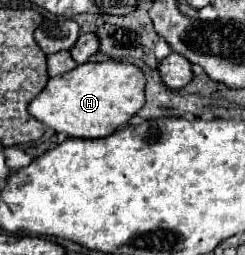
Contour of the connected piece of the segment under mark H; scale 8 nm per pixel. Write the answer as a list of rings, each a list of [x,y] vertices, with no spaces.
[[[87,61],[63,75],[51,77],[45,89],[29,103],[27,111],[45,127],[53,129],[55,133],[67,133],[69,137],[79,137],[79,139],[101,139],[111,135],[115,129],[127,125],[129,119],[143,105],[145,105],[145,75],[141,73],[139,67],[131,63],[117,63],[117,61],[107,61],[107,63]]]

